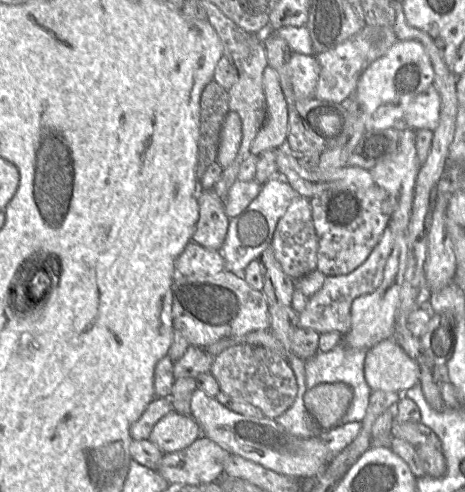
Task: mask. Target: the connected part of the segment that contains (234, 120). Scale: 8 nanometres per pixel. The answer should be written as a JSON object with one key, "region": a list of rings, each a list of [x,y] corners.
{"region":[[[228,111],[220,131],[217,162],[223,169],[235,160],[242,140],[242,122],[234,111]]]}

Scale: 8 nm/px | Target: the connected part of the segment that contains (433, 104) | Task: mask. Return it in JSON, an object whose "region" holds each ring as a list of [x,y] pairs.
{"region":[[[434,84],[418,94],[407,106],[403,121],[414,130],[434,131],[440,120],[440,95]]]}

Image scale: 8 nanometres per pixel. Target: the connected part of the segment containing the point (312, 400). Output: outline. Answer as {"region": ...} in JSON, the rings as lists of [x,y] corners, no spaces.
{"region":[[[322,383],[304,394],[304,405],[319,430],[340,425],[353,399],[353,390],[345,383]]]}

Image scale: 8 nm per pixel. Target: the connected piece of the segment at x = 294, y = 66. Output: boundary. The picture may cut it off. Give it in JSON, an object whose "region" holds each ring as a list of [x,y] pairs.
{"region":[[[292,53],[289,69],[295,97],[298,99],[313,98],[320,73],[320,66],[316,57]]]}

